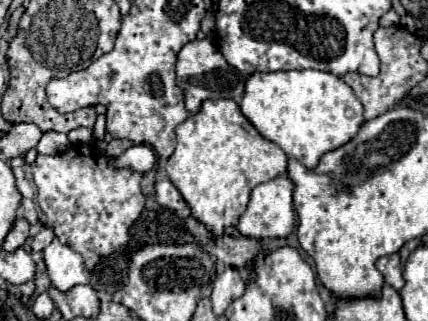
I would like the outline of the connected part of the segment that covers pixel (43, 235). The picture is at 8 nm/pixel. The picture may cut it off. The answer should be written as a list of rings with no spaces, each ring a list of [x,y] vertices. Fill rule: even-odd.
[[[42,224],[40,230],[38,230],[38,232],[34,234],[34,238],[32,238],[32,252],[42,252],[44,246],[48,246],[48,244],[52,242],[52,238],[54,238],[54,234],[52,234],[50,226]]]

